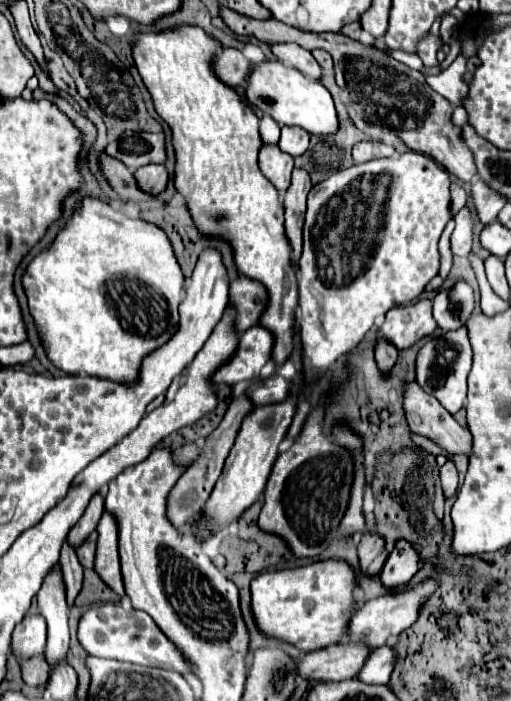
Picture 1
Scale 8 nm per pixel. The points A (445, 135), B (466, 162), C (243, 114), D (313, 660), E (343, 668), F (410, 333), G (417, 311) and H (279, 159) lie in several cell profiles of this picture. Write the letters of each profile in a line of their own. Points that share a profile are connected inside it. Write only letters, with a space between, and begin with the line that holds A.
A B
C
D E
F G
H

